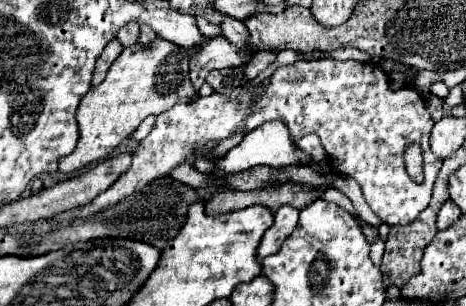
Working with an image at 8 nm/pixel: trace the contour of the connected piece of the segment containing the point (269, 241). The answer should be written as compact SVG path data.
M282 206L278 208L278 212L274 214L274 224L266 230L262 244L258 248L258 258L266 258L270 254L276 254L282 246L282 242L294 232L294 228L298 226L298 208L290 208L290 206Z

